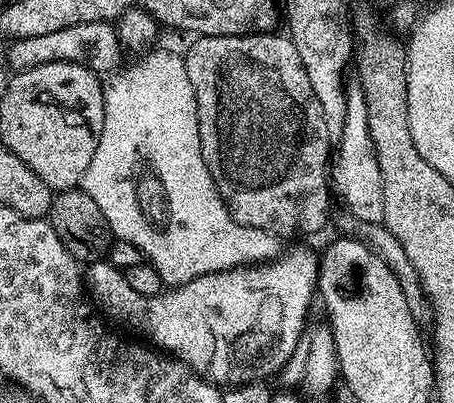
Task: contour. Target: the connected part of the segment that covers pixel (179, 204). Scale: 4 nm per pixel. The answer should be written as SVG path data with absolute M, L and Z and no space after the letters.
M149 52L144 56L149 60L149 66L145 66L145 70L135 70L130 65L125 68L125 78L121 78L121 82L113 82L113 86L121 86L121 90L113 90L113 86L107 82L104 83L105 119L103 120L103 130L99 136L99 144L95 148L95 156L91 156L91 164L81 178L80 189L85 190L87 196L91 196L91 200L95 200L95 204L99 204L99 212L103 212L114 239L121 239L139 248L147 262L158 272L166 287L181 286L199 276L207 276L220 270L231 270L235 266L259 264L264 260L278 257L283 250L282 239L278 238L276 234L263 232L263 228L251 228L236 222L232 214L229 213L225 199L221 197L216 184L211 180L211 172L207 172L207 164L201 155L201 141L199 140L197 97L193 91L191 80L187 76L184 57L180 53L158 54L157 52Z

